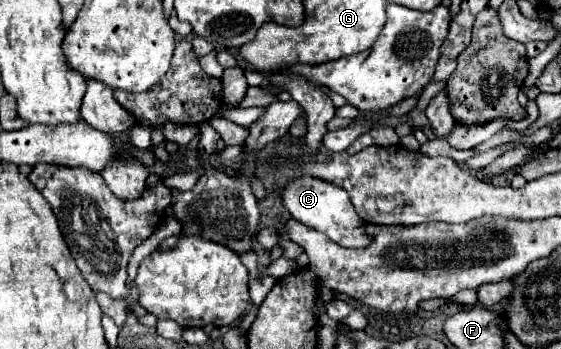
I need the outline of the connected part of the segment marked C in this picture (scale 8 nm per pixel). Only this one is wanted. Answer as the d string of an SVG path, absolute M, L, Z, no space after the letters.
M312 176L294 178L288 182L288 186L284 190L280 190L280 198L282 198L282 206L296 220L326 234L332 242L336 242L344 248L362 248L370 242L364 232L364 220L356 214L348 194L334 184L326 184L324 180L312 178Z

